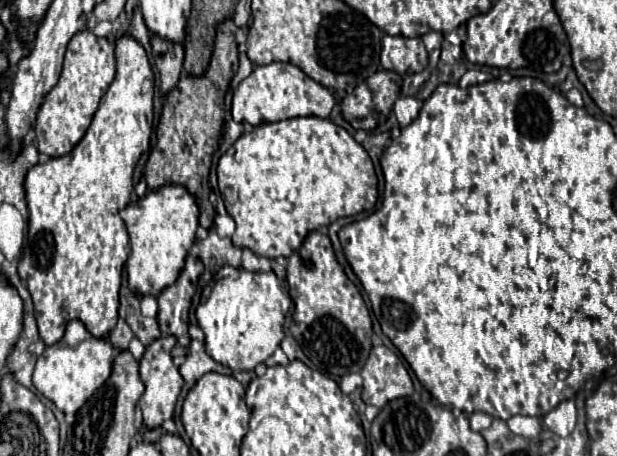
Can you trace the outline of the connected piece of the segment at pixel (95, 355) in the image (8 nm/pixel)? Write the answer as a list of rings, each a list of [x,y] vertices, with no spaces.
[[[70,321],[66,327],[66,335],[56,345],[46,347],[44,353],[38,357],[32,377],[34,387],[62,413],[76,413],[110,377],[112,357],[114,351],[106,339],[96,339],[80,321]]]

